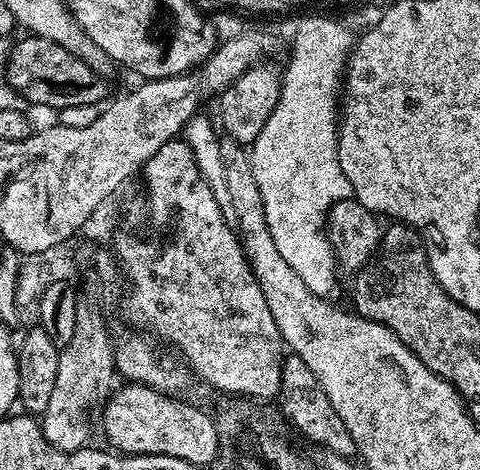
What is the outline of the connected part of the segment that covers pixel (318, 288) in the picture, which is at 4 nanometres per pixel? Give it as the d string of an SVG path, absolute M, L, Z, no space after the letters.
M309 16L298 26L293 57L283 68L279 102L249 152L255 186L259 186L267 226L279 254L310 290L326 298L332 297L339 277L338 262L325 233L327 217L337 203L351 196L337 153L337 133L343 73L354 43L354 34L325 16Z

